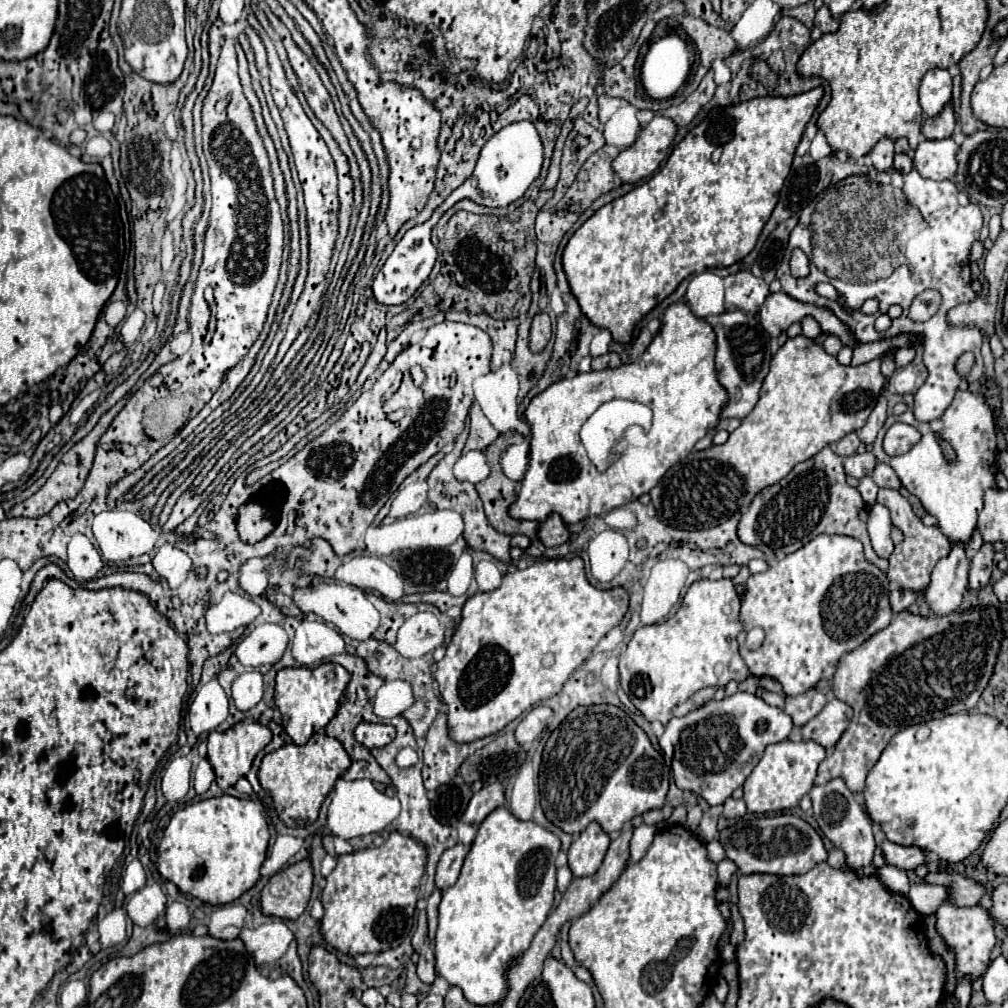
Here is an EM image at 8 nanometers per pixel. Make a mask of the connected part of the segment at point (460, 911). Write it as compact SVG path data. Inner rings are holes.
M498 807L478 829L472 849L464 861L458 881L442 893L438 929L434 937L436 973L452 987L460 987L472 1005L500 1005L508 993L508 969L530 947L532 937L542 927L552 909L556 889L556 855L560 839L532 821L518 821L508 809Z

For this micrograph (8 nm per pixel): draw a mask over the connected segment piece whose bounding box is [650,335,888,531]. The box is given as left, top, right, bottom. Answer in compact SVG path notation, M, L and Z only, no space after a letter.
M804 335L788 339L786 345L782 345L772 357L770 373L762 385L758 405L746 419L742 419L742 425L730 433L730 439L724 445L712 445L706 451L690 453L684 461L674 465L650 491L658 519L670 527L694 531L720 525L732 517L734 511L746 513L754 495L764 487L784 479L796 463L810 459L826 445L840 441L846 433L864 427L868 415L880 399L880 391L884 391L888 385L888 379L880 373L880 365L880 359L872 359L858 367L844 367L836 357L828 355L820 343Z

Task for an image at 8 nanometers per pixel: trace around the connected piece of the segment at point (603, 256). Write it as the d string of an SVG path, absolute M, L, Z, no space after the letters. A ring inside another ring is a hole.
M816 87L812 91L806 91L806 93L798 93L798 95L792 95L792 97L756 97L756 99L750 99L750 101L744 101L744 103L738 103L738 105L726 105L726 107L714 107L706 119L702 119L702 123L698 123L694 129L688 131L688 135L672 149L668 161L644 183L644 185L638 185L634 187L630 193L626 193L624 197L620 199L614 199L612 203L600 207L568 241L566 249L564 249L564 255L562 255L562 265L564 265L564 273L568 277L568 283L570 283L570 289L574 293L574 297L578 297L578 303L580 303L580 309L582 313L586 313L586 317L590 319L590 323L594 323L596 327L600 329L608 329L614 337L614 341L618 343L630 343L630 337L634 333L634 327L642 321L642 317L646 317L658 303L662 303L668 295L672 295L676 291L676 287L680 285L682 279L686 279L688 275L696 275L696 273L702 273L704 269L710 269L710 267L730 267L734 263L738 263L740 259L744 259L756 245L766 221L770 219L776 203L778 203L778 195L782 191L782 185L784 185L784 179L788 177L790 173L790 165L792 165L792 159L794 159L794 151L804 135L804 129L806 129L806 123L810 121L812 113L816 111L820 99L822 99L824 91L822 87ZM716 147L722 147L722 157L718 163L712 161L712 153Z

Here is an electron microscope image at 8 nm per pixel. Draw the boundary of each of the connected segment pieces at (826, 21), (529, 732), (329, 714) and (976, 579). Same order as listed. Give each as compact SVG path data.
M822 5L818 11L816 11L816 21L814 21L814 25L822 31L822 33L834 33L840 25L838 25L838 21L830 15L830 9L826 7L826 5Z
M538 705L534 707L522 721L520 725L516 727L516 741L520 745L528 745L532 743L544 729L546 729L546 721L552 717L552 709L550 707L544 707L544 705Z
M322 663L320 667L288 667L275 678L274 703L282 713L282 725L296 745L304 745L316 731L324 729L336 715L340 697L350 683L350 675L342 665Z
M982 545L980 551L970 561L970 573L968 573L968 589L978 591L984 589L990 583L994 569L994 547L992 545Z

